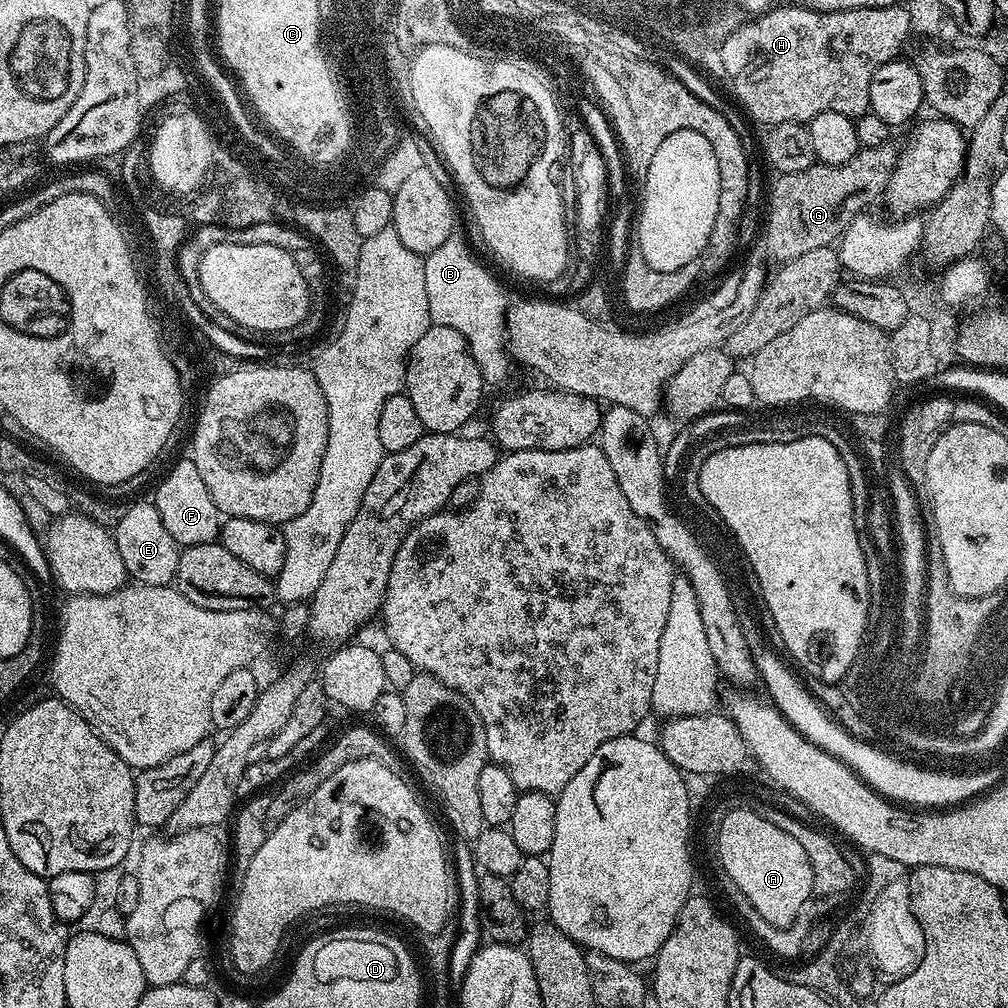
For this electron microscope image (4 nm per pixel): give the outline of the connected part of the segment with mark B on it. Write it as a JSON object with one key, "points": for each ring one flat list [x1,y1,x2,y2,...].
{"points":[[453,234,438,246,428,256,424,257,424,269,426,270,426,298,432,324,450,326,450,330,458,330,462,338,466,338,470,354,474,362,478,362,478,370,482,374,485,385,500,384,508,376,508,364,510,365,510,353,508,350,508,338,506,335,506,317,510,307,510,299,504,293,504,288,472,257,466,241,460,234]]}

